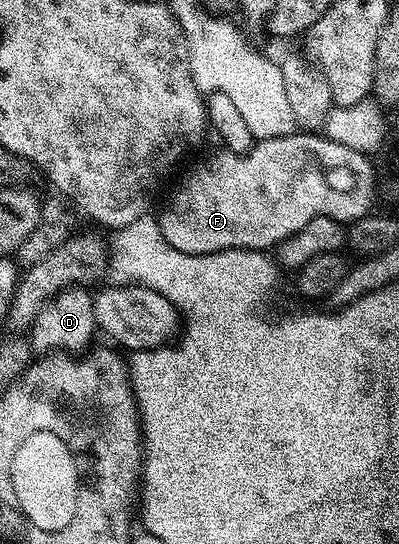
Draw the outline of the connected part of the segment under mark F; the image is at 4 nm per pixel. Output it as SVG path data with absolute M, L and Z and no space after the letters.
M298 130L289 136L280 138L268 138L252 144L251 148L245 153L234 153L227 150L214 152L207 160L202 160L182 181L178 184L178 189L170 196L170 208L166 208L162 213L157 213L157 220L161 223L162 233L168 242L176 250L184 254L212 254L213 252L223 252L233 248L256 248L259 250L270 250L280 244L287 237L295 235L297 231L304 229L306 223L311 222L312 218L327 216L339 222L353 222L361 216L371 215L374 204L374 188L376 192L376 168L372 163L371 157L364 152L357 152L340 142L328 139L324 134L311 134L306 130Z

